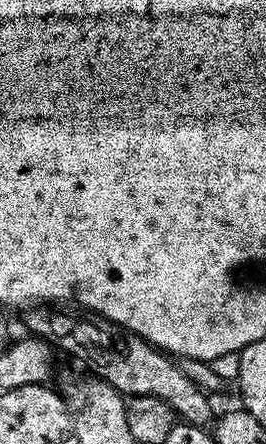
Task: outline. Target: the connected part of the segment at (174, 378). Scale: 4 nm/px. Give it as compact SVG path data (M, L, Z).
M31 309L26 312L23 323L32 336L45 339L52 348L64 351L75 359L91 366L90 374L107 382L120 395L148 395L165 401L175 410L182 422L206 428L212 422L211 403L206 391L189 381L169 355L139 335L128 333L124 328L99 317L86 314L70 315L67 309Z

